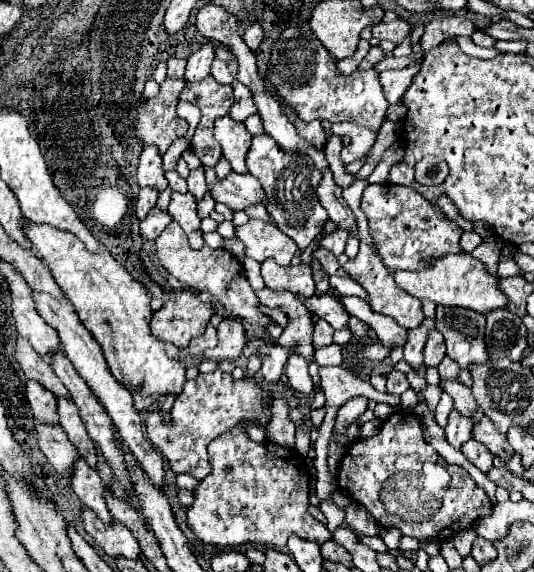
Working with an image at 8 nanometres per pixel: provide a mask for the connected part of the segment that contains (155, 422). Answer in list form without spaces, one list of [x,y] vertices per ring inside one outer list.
[[[257,355],[249,357],[249,365],[245,369],[245,377],[235,381],[229,373],[223,373],[223,371],[213,371],[213,373],[207,373],[207,375],[197,375],[193,381],[187,381],[183,385],[183,391],[177,395],[173,407],[171,407],[171,425],[167,427],[165,421],[163,421],[163,415],[161,411],[153,411],[152,414],[146,419],[145,424],[147,426],[147,437],[151,443],[161,449],[163,457],[167,459],[169,463],[169,469],[173,473],[187,473],[199,481],[203,481],[203,477],[207,477],[207,473],[211,473],[211,463],[209,463],[209,453],[207,453],[207,445],[215,439],[215,437],[221,437],[223,433],[231,431],[233,427],[239,427],[239,425],[245,425],[245,423],[259,423],[261,427],[267,427],[269,419],[271,419],[271,393],[261,389],[261,385],[257,383],[255,379],[255,373],[261,369],[261,359]]]

